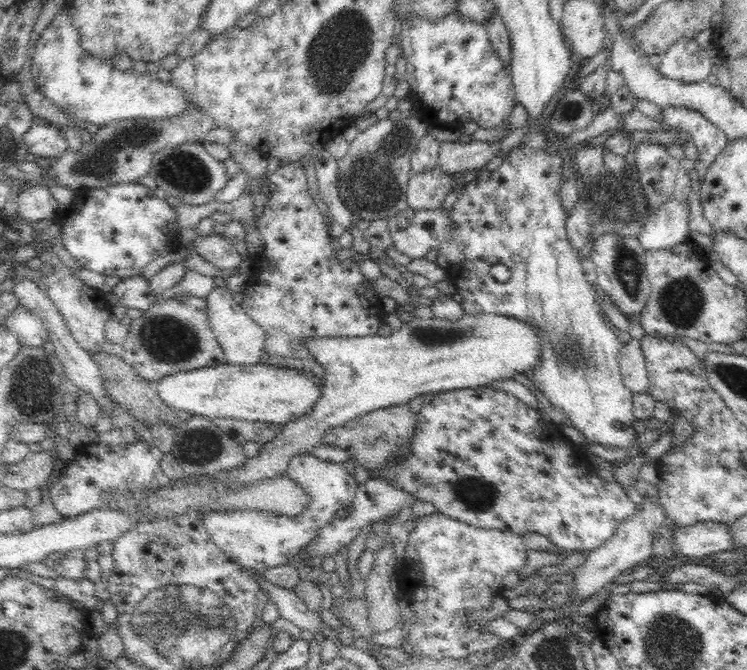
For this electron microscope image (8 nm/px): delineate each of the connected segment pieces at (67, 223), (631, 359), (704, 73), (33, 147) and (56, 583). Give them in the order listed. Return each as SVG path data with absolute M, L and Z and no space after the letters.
M142 183L93 188L84 192L84 198L78 196L76 200L74 208L60 210L55 221L61 226L60 244L81 262L83 268L107 277L126 279L140 275L142 268L158 254L178 246L174 238L179 228L176 210Z
M632 338L629 342L622 344L618 352L618 363L623 382L629 391L633 394L647 393L649 379L640 340Z
M683 39L672 44L662 54L658 72L664 77L684 83L707 79L713 64L707 49L702 49L694 39Z
M32 123L29 131L23 136L29 152L44 158L58 157L66 149L68 143L62 131L54 125Z
M12 568L11 575L16 575L22 579L29 579L46 589L58 591L69 599L78 601L83 608L99 609L100 601L95 594L94 583L86 578L78 581L72 580L72 578L64 578L63 576L58 576L56 579L45 578L18 568Z

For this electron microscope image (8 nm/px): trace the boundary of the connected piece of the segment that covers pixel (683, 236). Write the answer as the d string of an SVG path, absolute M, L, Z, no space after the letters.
M670 198L664 204L661 204L656 210L650 211L647 220L641 227L637 239L641 247L646 251L662 250L670 248L675 244L685 242L689 236L688 215L689 205L687 199Z

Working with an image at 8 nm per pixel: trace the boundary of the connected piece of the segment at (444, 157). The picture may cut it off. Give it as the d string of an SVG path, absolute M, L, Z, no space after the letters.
M442 141L439 146L440 169L450 175L479 170L500 150L500 143L474 141Z

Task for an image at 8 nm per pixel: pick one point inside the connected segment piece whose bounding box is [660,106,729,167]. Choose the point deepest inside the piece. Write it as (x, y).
(709, 139)

